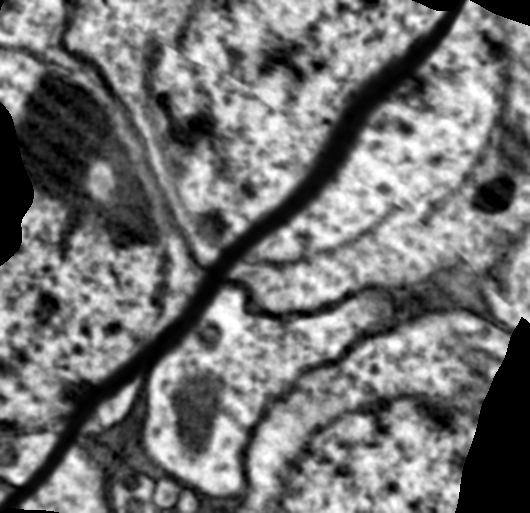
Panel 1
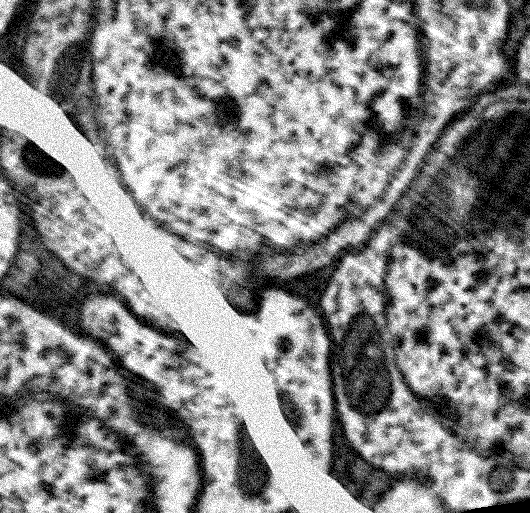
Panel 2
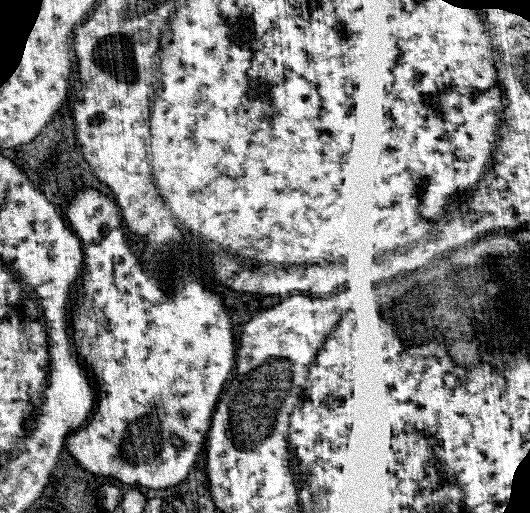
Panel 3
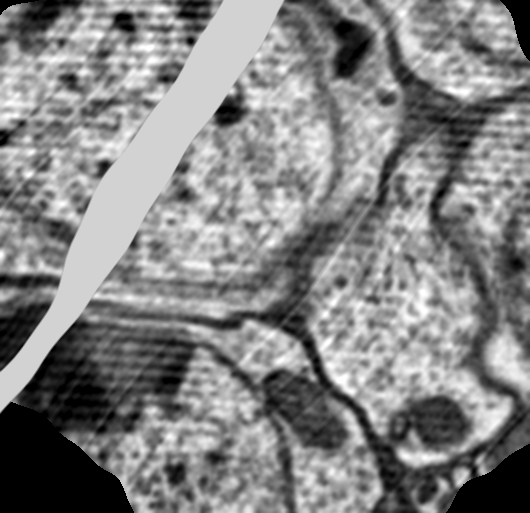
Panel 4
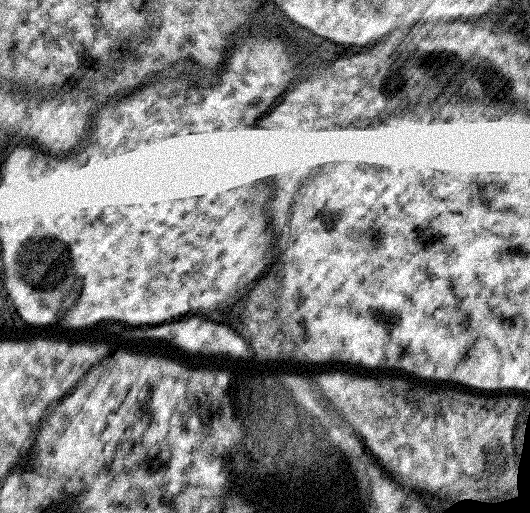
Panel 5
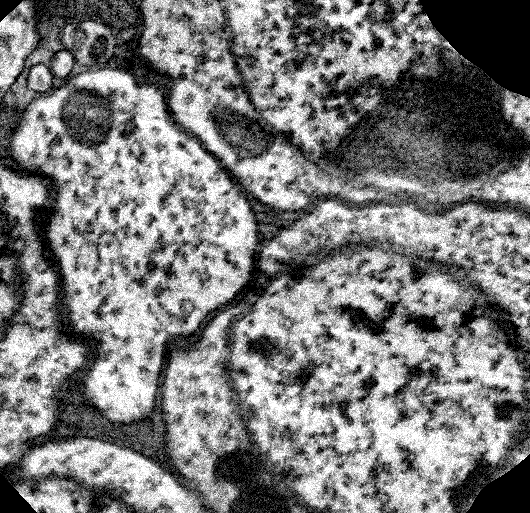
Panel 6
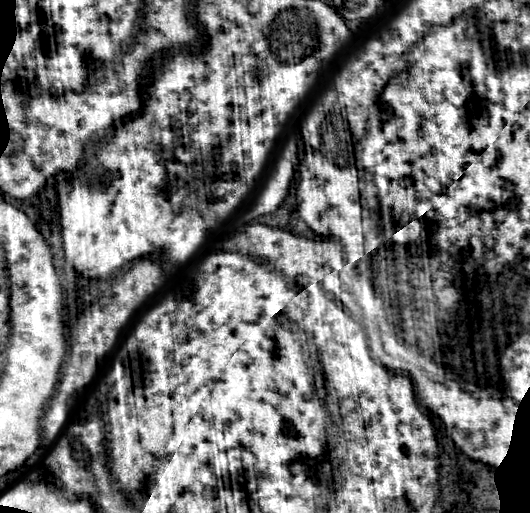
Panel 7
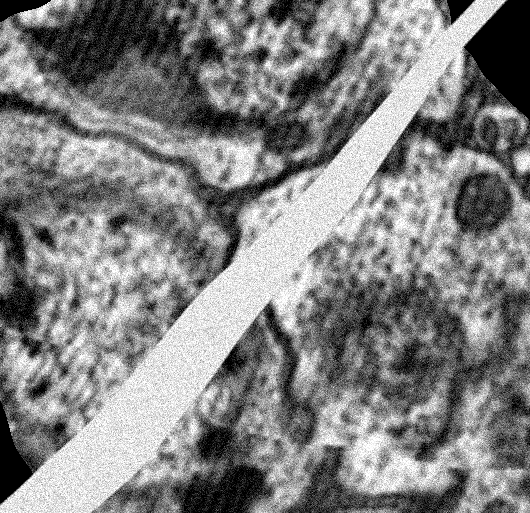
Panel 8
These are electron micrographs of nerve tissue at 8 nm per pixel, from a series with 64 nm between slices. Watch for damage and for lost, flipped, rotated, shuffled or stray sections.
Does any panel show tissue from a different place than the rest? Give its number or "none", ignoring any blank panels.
none

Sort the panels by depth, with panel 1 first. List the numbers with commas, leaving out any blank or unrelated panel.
1, 2, 3, 4, 5, 6, 7, 8

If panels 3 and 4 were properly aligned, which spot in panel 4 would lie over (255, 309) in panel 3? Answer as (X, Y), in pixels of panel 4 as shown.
(287, 326)

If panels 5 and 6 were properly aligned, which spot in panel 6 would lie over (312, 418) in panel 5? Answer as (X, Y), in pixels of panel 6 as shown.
(415, 177)

